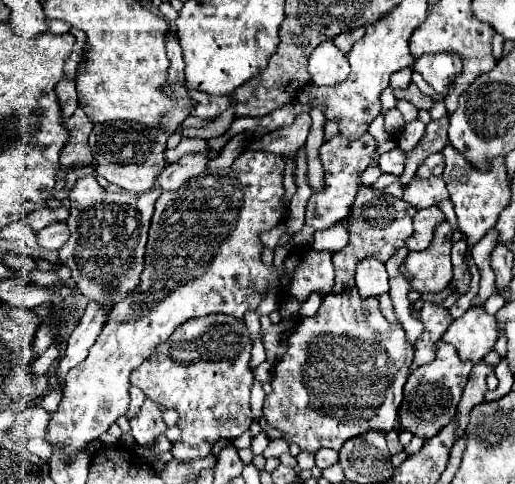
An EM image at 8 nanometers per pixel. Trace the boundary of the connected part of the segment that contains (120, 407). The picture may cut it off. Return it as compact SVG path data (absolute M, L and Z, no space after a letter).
M245 151L223 175L191 177L175 191L161 191L151 219L141 283L133 295L113 307L109 321L97 337L95 345L89 349L87 359L69 371L63 399L59 409L53 413L53 423L49 423L49 441L53 443L53 449L67 447L67 455L73 455L85 449L89 441L99 439L109 429L109 425L117 421L117 417L125 415L129 409L129 377L133 369L137 369L151 353L155 353L157 347L167 341L183 321L211 313L225 313L243 321L245 313L255 311L265 299L271 283L277 283L277 297L281 301L297 299L303 303L311 293L327 297L333 291L335 269L329 251L315 251L309 247L301 254L293 252L292 256L290 253L283 263L281 275L273 265L269 267L261 261L265 245L261 243L259 235L277 227L279 219L285 217L283 169L283 155Z

